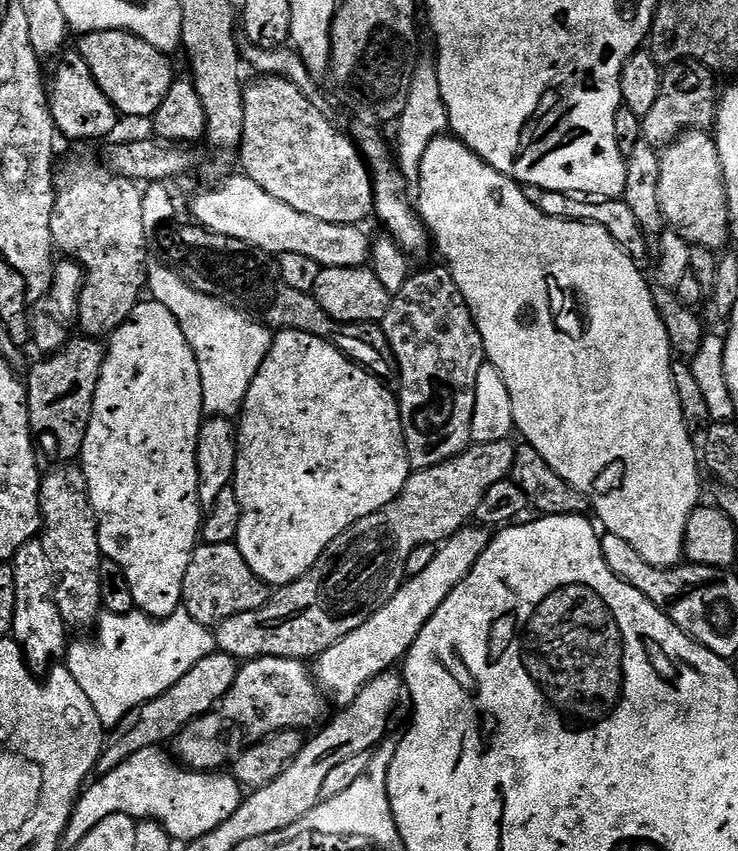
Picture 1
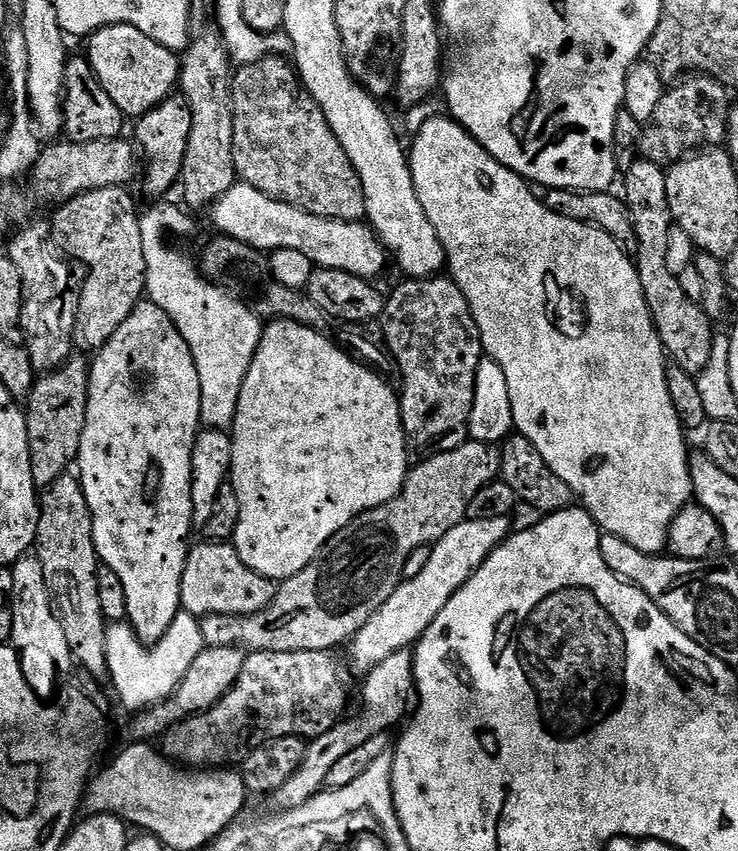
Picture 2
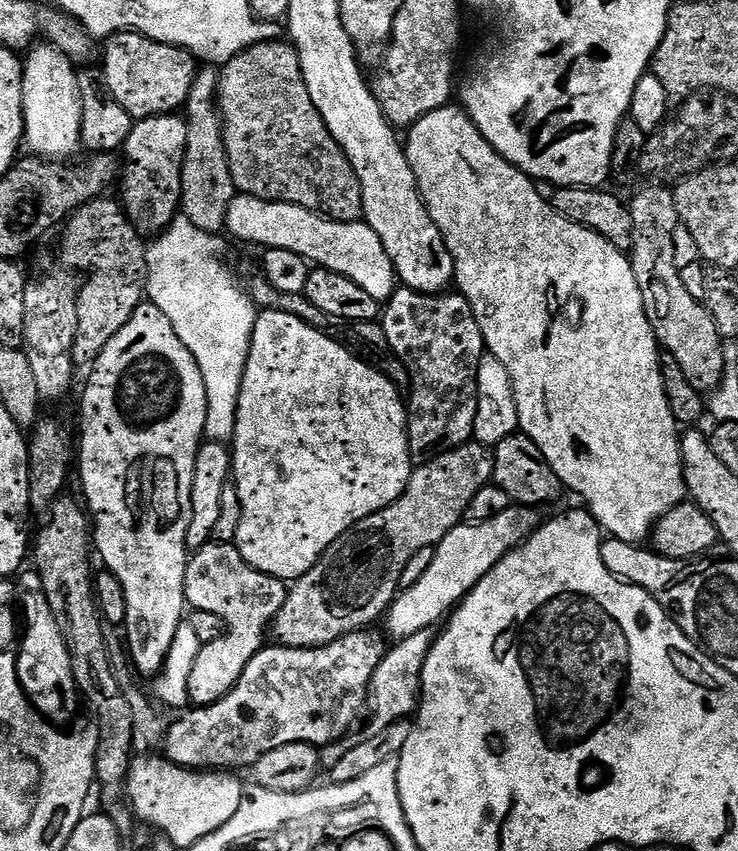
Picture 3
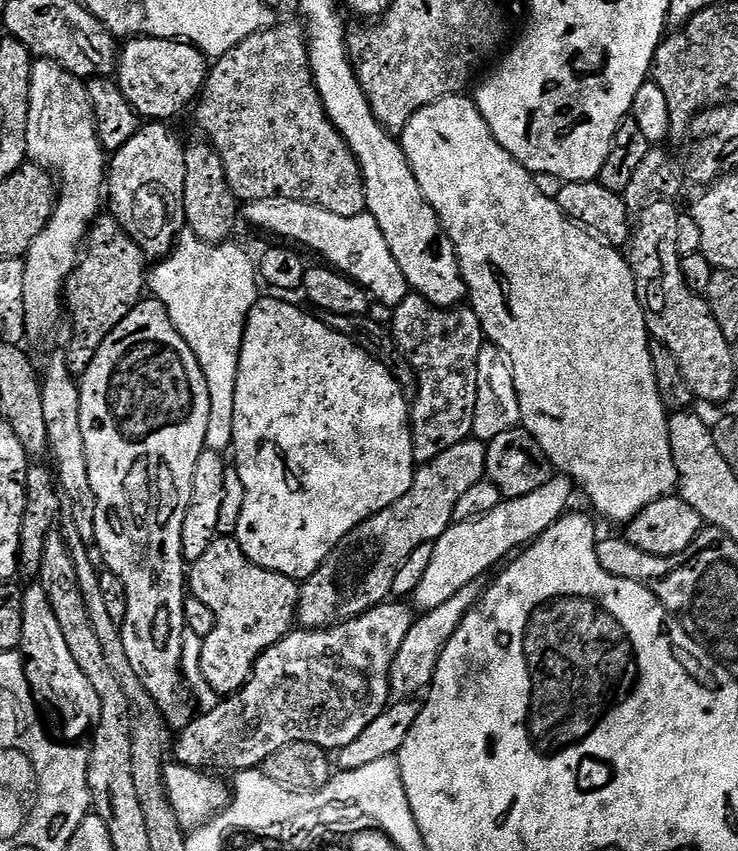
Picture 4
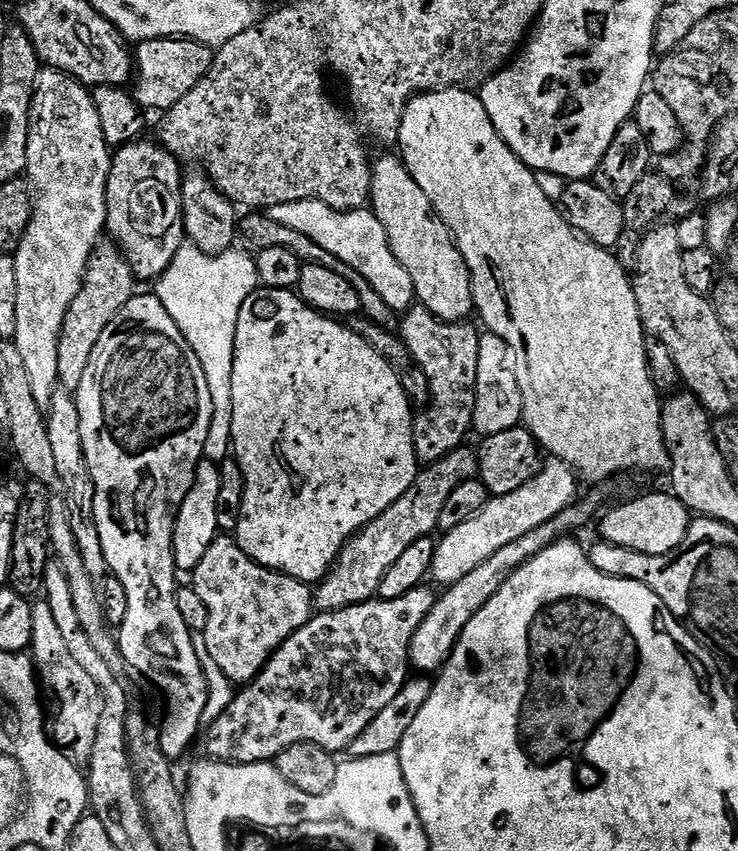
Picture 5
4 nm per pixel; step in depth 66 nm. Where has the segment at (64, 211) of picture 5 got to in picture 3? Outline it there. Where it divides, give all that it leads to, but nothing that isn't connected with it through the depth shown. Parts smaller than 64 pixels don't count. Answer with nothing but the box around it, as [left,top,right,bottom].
[22,42,82,162]

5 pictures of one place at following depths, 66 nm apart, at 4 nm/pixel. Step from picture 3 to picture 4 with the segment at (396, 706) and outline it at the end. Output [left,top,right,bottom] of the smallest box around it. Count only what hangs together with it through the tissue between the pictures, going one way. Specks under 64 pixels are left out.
[388,582,485,697]

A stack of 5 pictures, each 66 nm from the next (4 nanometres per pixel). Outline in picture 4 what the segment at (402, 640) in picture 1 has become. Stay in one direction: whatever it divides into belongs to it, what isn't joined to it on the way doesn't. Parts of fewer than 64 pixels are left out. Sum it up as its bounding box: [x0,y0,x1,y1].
[414,474,572,610]

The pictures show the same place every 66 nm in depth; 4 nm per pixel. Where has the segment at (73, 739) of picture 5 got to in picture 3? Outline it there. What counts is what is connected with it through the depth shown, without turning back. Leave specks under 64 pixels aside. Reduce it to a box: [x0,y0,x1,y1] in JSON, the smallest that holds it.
[16,570,73,722]

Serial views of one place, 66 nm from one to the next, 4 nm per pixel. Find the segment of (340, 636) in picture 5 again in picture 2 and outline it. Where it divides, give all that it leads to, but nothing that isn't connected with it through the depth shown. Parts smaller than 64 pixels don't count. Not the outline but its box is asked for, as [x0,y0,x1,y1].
[162,651,348,770]

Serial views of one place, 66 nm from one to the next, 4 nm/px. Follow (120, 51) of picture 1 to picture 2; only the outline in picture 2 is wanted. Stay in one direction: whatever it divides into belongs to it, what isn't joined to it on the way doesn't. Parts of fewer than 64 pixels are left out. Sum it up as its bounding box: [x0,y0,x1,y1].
[86,24,181,117]

